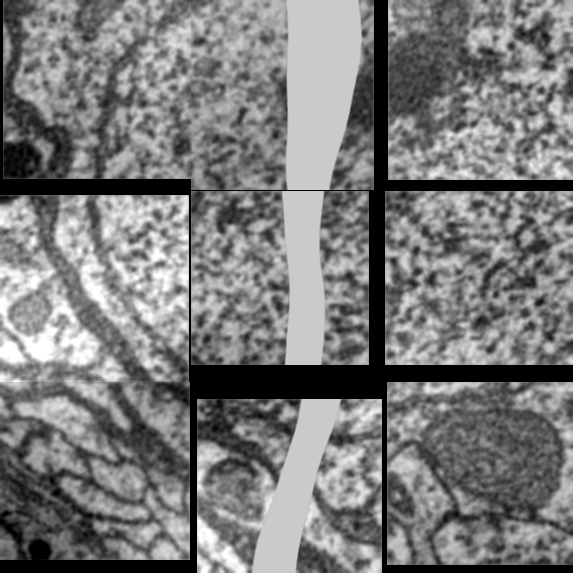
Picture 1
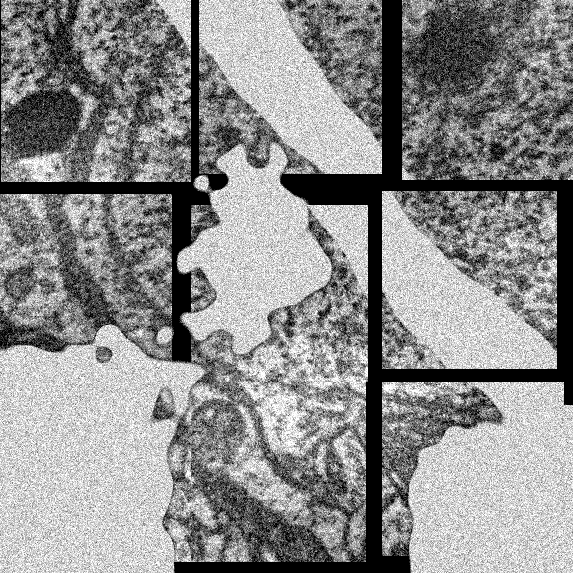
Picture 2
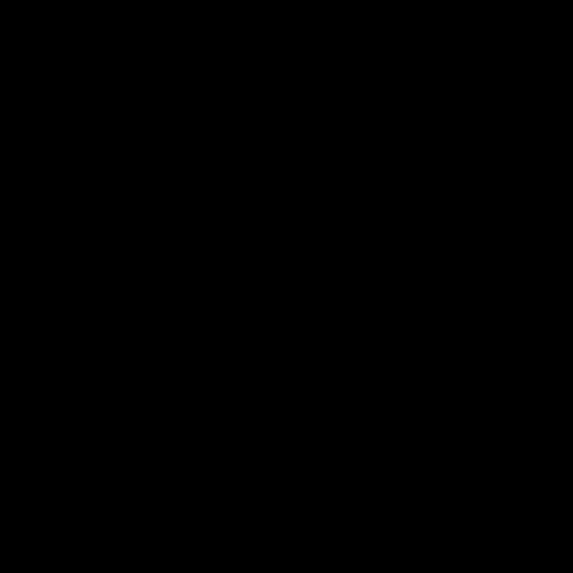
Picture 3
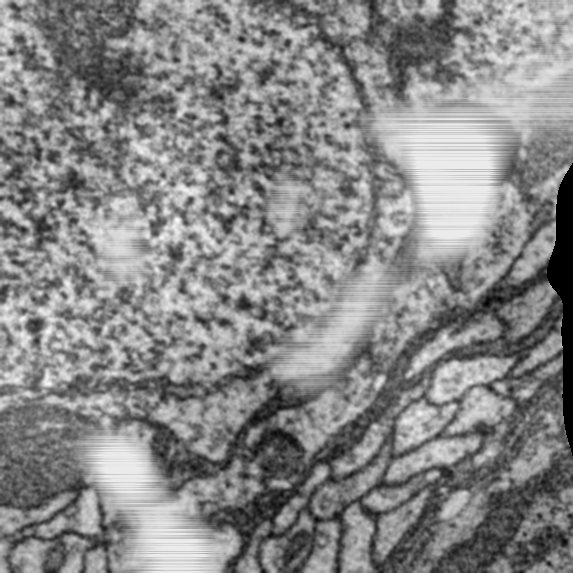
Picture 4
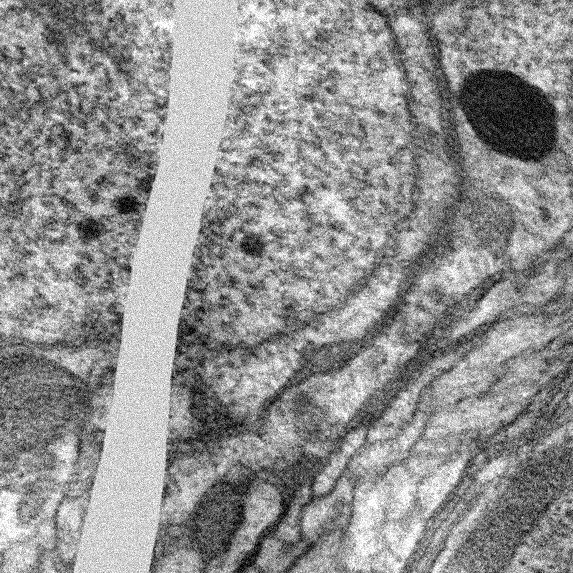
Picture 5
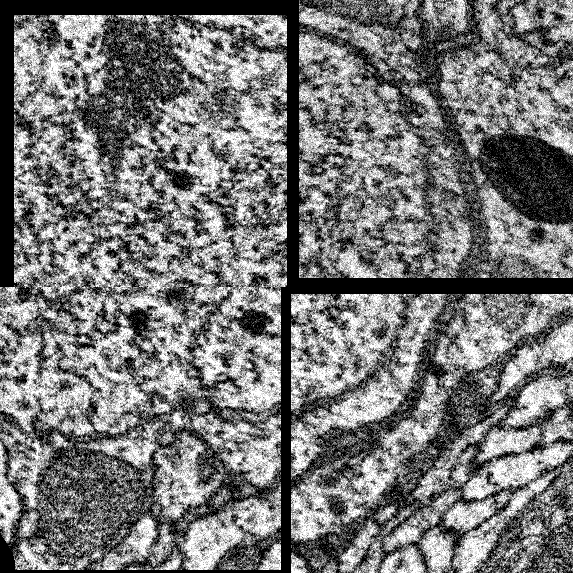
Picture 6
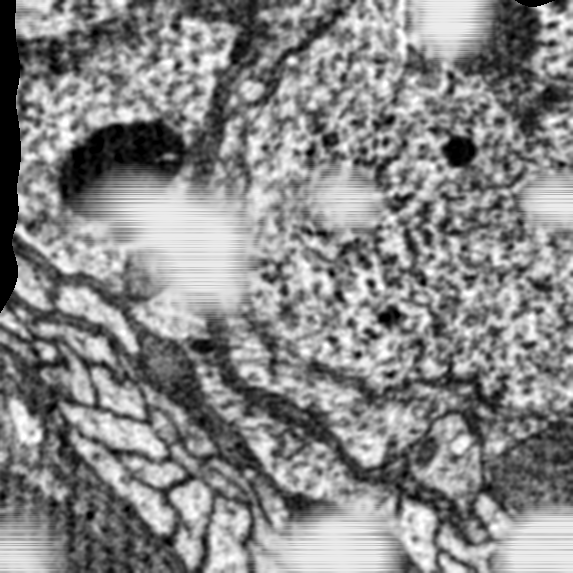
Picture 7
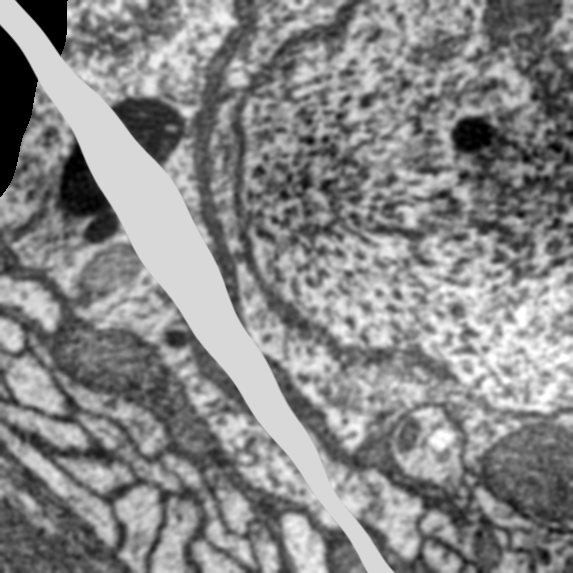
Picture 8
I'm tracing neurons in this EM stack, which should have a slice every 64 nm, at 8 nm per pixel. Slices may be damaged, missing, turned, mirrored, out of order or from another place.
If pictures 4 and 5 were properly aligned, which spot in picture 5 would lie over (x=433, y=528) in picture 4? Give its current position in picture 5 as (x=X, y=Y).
(x=468, y=499)

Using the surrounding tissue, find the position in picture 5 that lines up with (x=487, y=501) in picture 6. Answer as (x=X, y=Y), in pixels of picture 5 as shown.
(x=456, y=429)

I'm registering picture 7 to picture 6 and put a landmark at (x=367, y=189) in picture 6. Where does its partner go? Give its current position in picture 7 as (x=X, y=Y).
(x=288, y=190)

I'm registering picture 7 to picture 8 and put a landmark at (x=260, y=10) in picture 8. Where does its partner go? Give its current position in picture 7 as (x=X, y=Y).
(x=270, y=12)

